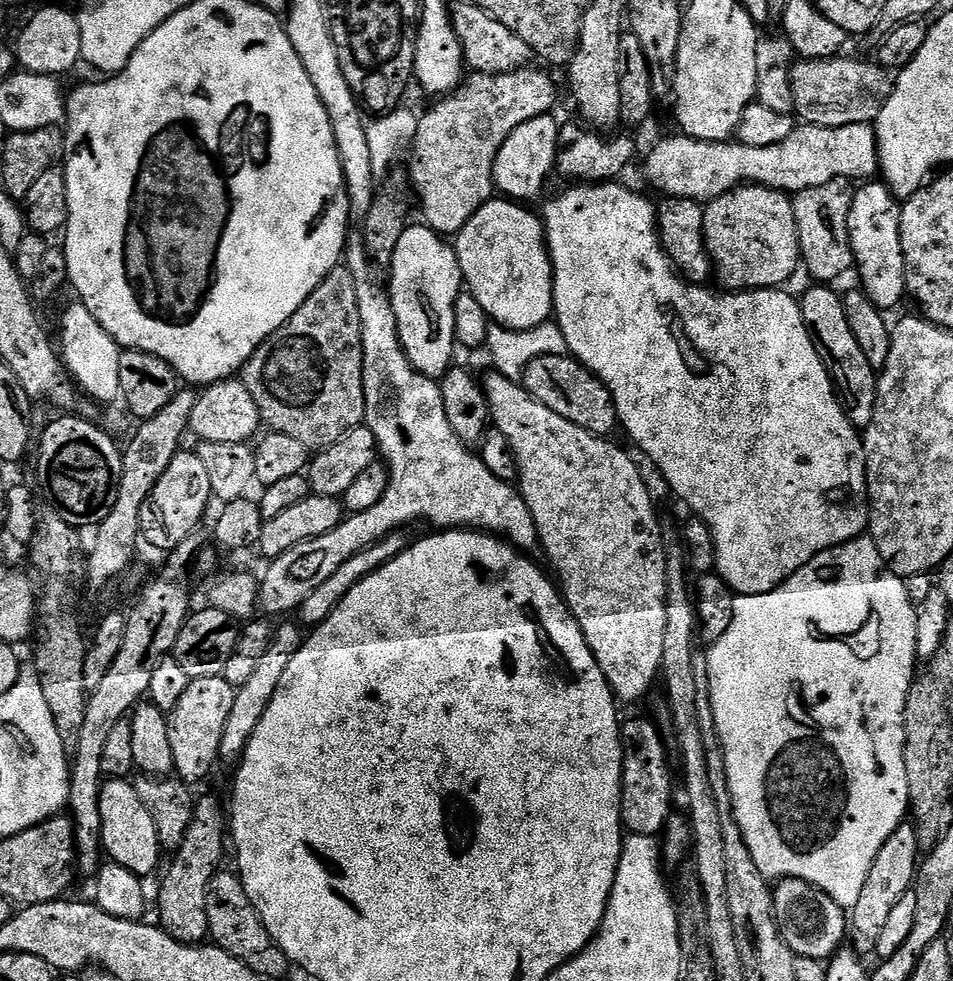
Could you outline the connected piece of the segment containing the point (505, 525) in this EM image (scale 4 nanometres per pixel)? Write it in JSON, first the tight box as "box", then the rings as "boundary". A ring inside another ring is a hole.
{"box":[259,235,538,613],"boundary":[[[349,235],[346,245],[346,267],[354,274],[354,278],[356,279],[356,293],[358,294],[358,318],[360,319],[360,329],[362,330],[362,354],[364,355],[364,397],[366,398],[364,424],[374,434],[379,455],[382,457],[383,463],[388,466],[388,485],[380,501],[376,505],[370,506],[370,510],[351,513],[337,528],[330,530],[330,534],[322,534],[322,538],[310,538],[310,542],[302,542],[298,546],[294,546],[294,550],[286,550],[286,554],[282,554],[278,559],[271,561],[267,565],[268,569],[265,570],[264,576],[262,575],[262,579],[260,580],[259,607],[263,611],[265,608],[268,612],[295,613],[304,599],[317,586],[322,586],[322,582],[326,582],[326,578],[330,578],[330,574],[334,574],[334,570],[338,570],[338,566],[342,566],[342,562],[347,562],[349,558],[354,558],[354,554],[358,554],[358,550],[366,550],[372,544],[386,539],[392,532],[407,529],[409,527],[407,524],[416,524],[419,520],[425,520],[426,523],[433,524],[433,529],[436,530],[464,530],[469,528],[477,532],[487,532],[493,536],[506,538],[513,548],[518,548],[525,554],[535,553],[538,548],[536,523],[530,514],[530,506],[526,506],[524,497],[520,494],[519,487],[513,486],[509,481],[498,478],[494,474],[490,474],[490,470],[486,470],[486,466],[480,461],[479,455],[475,451],[470,450],[469,445],[463,444],[458,436],[454,434],[454,430],[450,430],[450,422],[446,419],[446,406],[442,406],[442,394],[440,393],[439,383],[435,379],[432,381],[430,378],[431,375],[416,371],[410,361],[408,361],[408,355],[404,352],[404,347],[400,345],[400,335],[396,329],[396,319],[394,318],[394,310],[392,309],[391,295],[386,291],[385,285],[383,288],[382,285],[368,280],[370,261],[368,259],[368,251],[364,248],[363,235]]]}

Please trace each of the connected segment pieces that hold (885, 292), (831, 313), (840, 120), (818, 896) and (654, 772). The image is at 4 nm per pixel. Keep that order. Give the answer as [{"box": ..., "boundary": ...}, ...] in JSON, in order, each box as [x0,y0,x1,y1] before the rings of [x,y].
[{"box":[848,182,906,310],"boundary":[[[864,182],[855,189],[852,194],[852,209],[848,219],[848,241],[852,247],[852,259],[855,271],[860,271],[862,290],[871,298],[877,308],[889,310],[900,304],[900,299],[905,299],[906,289],[904,286],[904,255],[902,254],[902,234],[900,233],[900,210],[892,191],[883,182]]]},{"box":[799,286,877,430],"boundary":[[[812,286],[805,296],[799,297],[800,309],[804,325],[816,344],[818,354],[826,366],[828,375],[844,405],[848,421],[858,430],[870,426],[874,418],[876,405],[877,369],[866,362],[866,354],[862,354],[862,346],[858,346],[858,338],[854,338],[854,330],[850,330],[850,322],[846,322],[846,310],[841,293],[835,292],[832,286]]]},{"box":[791,59,893,128],"boundary":[[[844,59],[800,60],[796,62],[796,65],[791,65],[795,115],[804,124],[817,124],[823,128],[854,126],[855,124],[875,125],[878,114],[882,114],[882,106],[886,106],[886,102],[892,97],[893,77],[881,68],[879,63],[867,64],[864,60]]]},{"box":[772,879,846,961],"boundary":[[[783,879],[772,888],[772,901],[776,903],[780,932],[793,956],[827,961],[840,951],[846,940],[846,912],[830,894],[805,880]]]},{"box":[620,720,673,837],"boundary":[[[624,720],[622,724],[622,743],[624,745],[624,769],[622,770],[622,782],[620,783],[620,819],[623,827],[634,836],[659,837],[664,831],[664,825],[668,823],[668,817],[673,815],[672,808],[672,772],[668,769],[668,754],[664,750],[664,742],[660,738],[660,732],[648,720]]]}]

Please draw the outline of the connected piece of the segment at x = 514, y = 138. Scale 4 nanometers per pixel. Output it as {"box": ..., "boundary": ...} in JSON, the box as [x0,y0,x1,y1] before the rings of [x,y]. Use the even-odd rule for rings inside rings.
{"box":[492,115,561,202],"boundary":[[[555,115],[539,116],[514,130],[510,138],[498,150],[492,167],[492,178],[497,193],[513,202],[529,202],[540,196],[544,188],[544,176],[553,175],[556,153],[560,142],[561,125],[556,124]]]}

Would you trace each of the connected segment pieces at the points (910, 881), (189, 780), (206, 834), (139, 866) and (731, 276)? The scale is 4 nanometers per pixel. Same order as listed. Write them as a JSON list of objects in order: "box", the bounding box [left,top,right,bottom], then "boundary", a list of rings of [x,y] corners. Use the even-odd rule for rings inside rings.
[{"box":[850,823,922,958],"boundary":[[[915,823],[899,824],[894,834],[886,838],[882,850],[878,850],[878,858],[874,858],[870,874],[866,874],[862,894],[858,894],[858,902],[850,909],[850,944],[857,956],[868,958],[875,953],[878,934],[882,934],[894,905],[902,899],[902,894],[913,891],[921,859],[922,849],[920,839],[916,837]]]},{"box":[167,676,236,786],"boundary":[[[223,676],[189,680],[186,694],[178,701],[178,706],[167,713],[170,730],[170,747],[174,750],[174,772],[189,786],[196,786],[212,772],[212,767],[220,760],[222,729],[226,726],[226,717],[234,706],[236,689],[226,682]]]},{"box":[156,796,226,944],"boundary":[[[204,796],[192,806],[190,828],[186,830],[186,838],[182,838],[182,846],[178,846],[171,857],[172,865],[163,869],[164,877],[160,880],[160,893],[156,896],[156,908],[160,911],[159,927],[164,929],[170,938],[183,944],[198,944],[209,939],[208,919],[206,918],[206,890],[216,877],[221,867],[220,859],[224,856],[224,840],[226,844],[226,808],[220,805],[216,796]]]},{"box":[100,779,162,878],"boundary":[[[105,779],[100,785],[100,804],[101,842],[107,859],[136,876],[148,878],[156,867],[161,867],[162,849],[158,830],[154,830],[154,818],[150,818],[150,810],[146,810],[142,798],[138,798],[135,783],[127,779]]]},{"box":[704,184,801,292],"boundary":[[[741,184],[722,194],[716,200],[707,201],[704,209],[704,247],[710,261],[714,280],[723,291],[750,292],[758,288],[780,288],[801,267],[798,228],[794,218],[793,197],[761,184]]]}]

